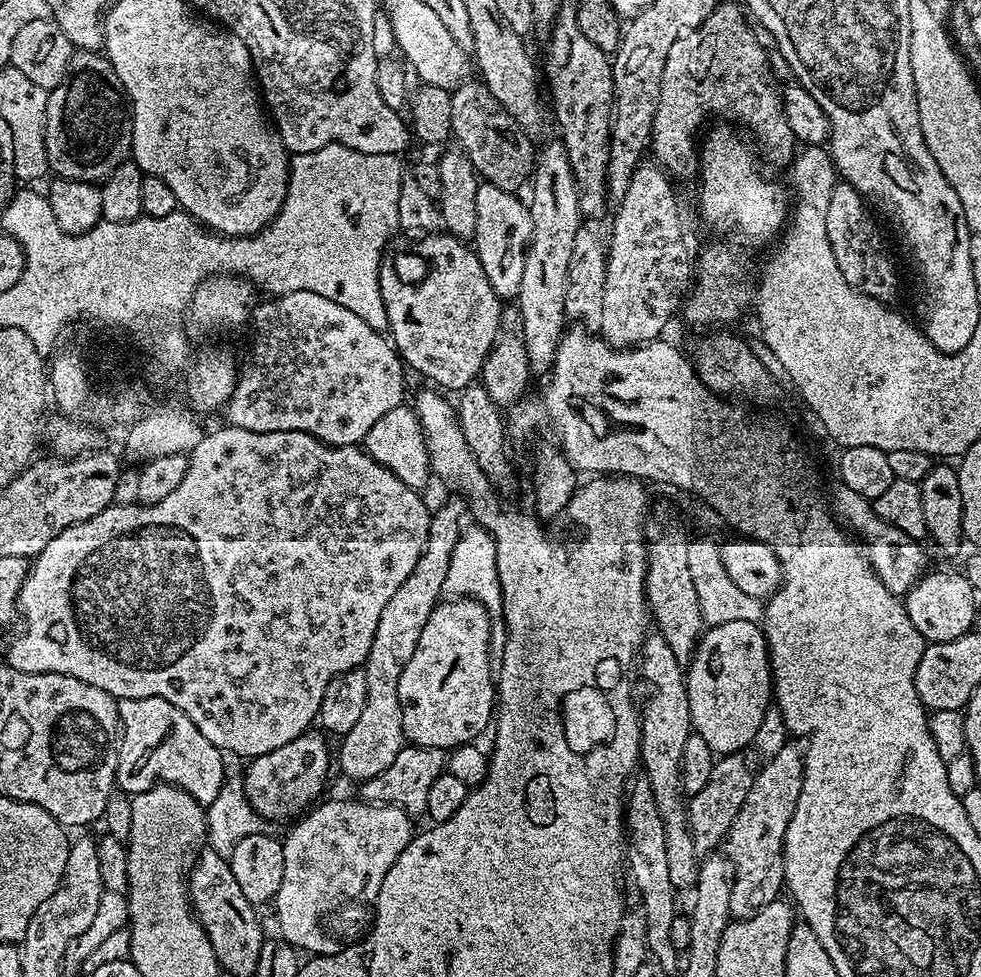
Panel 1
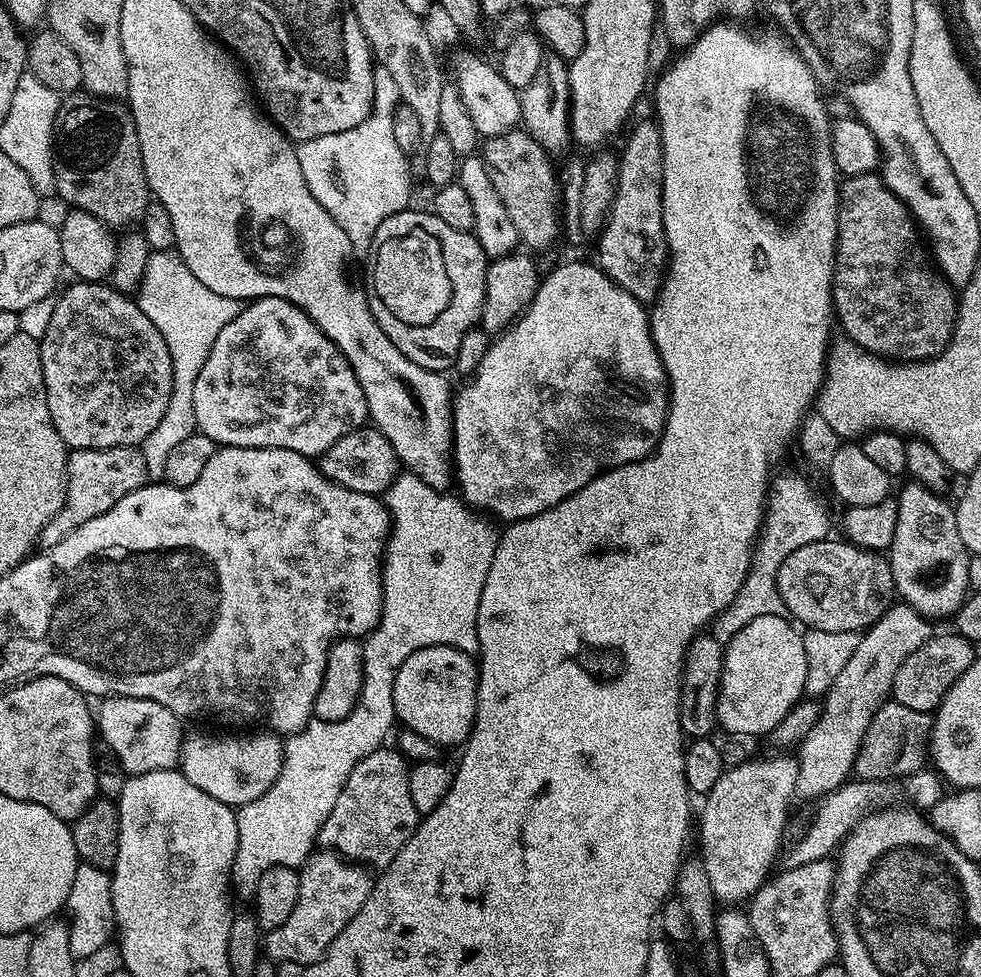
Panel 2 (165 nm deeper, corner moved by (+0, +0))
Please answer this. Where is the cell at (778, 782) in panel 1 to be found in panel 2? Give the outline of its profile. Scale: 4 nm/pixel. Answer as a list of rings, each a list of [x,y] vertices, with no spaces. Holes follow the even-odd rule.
[[[896,602],[861,635],[857,649],[823,697],[814,730],[810,730],[810,734],[806,734],[798,745],[800,769],[796,783],[797,797],[805,796],[812,802],[819,801],[853,775],[862,738],[874,714],[891,697],[898,666],[902,666],[902,662],[906,662],[906,658],[914,654],[918,646],[931,638],[934,634],[931,626],[929,617],[906,603]]]

